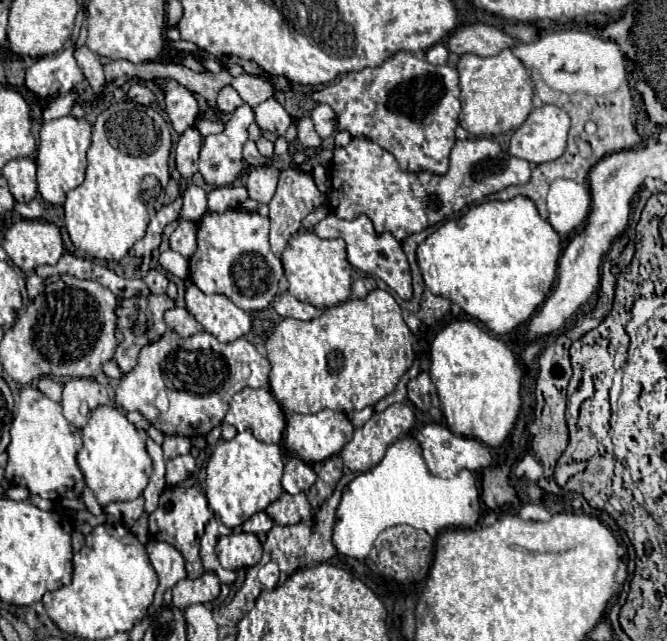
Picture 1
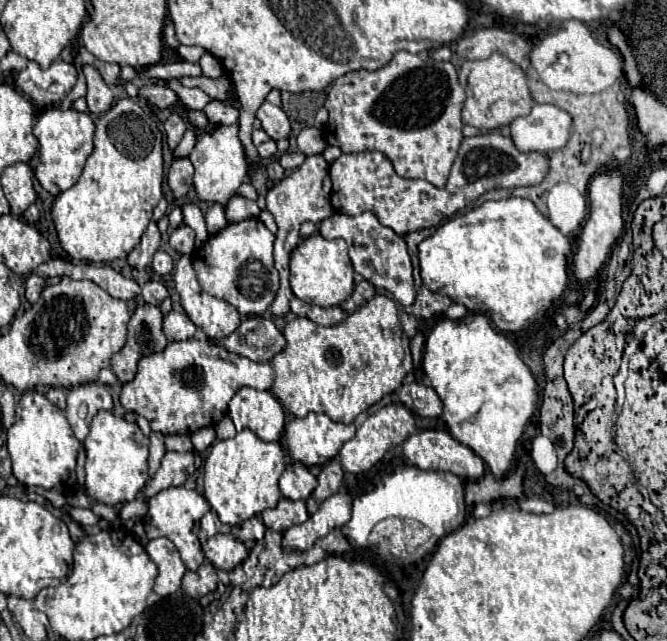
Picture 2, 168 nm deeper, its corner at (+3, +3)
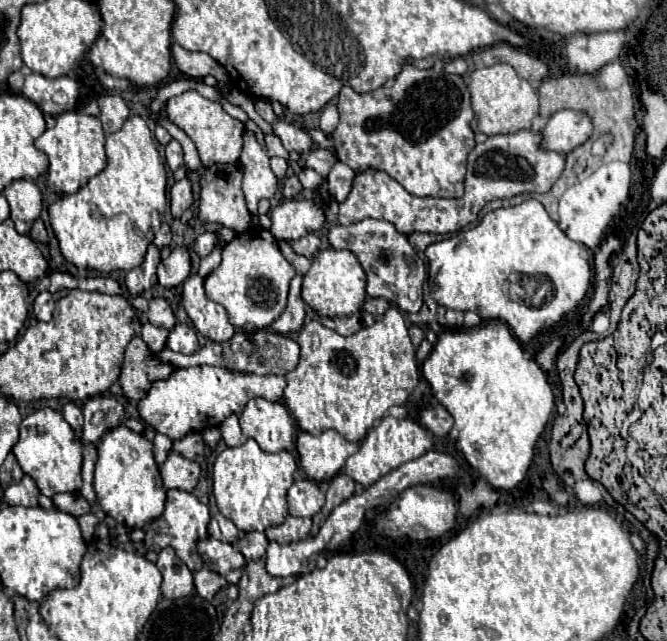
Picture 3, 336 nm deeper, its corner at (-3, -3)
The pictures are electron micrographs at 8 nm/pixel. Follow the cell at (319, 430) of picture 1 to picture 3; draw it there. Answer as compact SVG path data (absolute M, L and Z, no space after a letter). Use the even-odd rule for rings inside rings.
M325 430L321 434L299 432L297 452L305 474L311 480L331 480L345 466L345 460L359 450L357 442L349 442L335 430Z

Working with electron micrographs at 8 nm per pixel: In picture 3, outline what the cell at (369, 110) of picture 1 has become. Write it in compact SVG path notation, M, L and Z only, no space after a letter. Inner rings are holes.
M411 62L403 66L391 86L381 86L377 90L359 94L351 86L343 86L337 100L339 108L339 126L331 134L331 140L337 150L337 158L351 166L355 172L367 168L377 168L395 178L409 194L415 196L439 196L439 198L459 198L463 196L463 178L465 162L471 152L471 102L469 90L461 76L437 74L433 68L421 70Z

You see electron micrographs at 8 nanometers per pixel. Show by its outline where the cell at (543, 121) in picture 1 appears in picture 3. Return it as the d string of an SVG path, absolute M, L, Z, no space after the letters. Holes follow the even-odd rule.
M559 110L541 128L541 148L567 154L591 136L591 120L583 112Z

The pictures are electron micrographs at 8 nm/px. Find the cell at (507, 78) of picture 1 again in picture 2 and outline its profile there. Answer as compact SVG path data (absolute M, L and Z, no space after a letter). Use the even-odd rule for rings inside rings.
M499 52L491 54L485 60L467 60L459 70L459 82L467 92L467 100L463 106L463 124L475 126L481 132L491 132L501 126L509 126L515 118L527 116L533 108L533 98L527 86L527 74Z

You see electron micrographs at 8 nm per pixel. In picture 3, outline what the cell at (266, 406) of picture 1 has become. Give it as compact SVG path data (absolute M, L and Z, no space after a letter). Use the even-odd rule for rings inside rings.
M253 398L239 416L245 438L253 438L265 452L281 452L293 448L295 420L281 402Z

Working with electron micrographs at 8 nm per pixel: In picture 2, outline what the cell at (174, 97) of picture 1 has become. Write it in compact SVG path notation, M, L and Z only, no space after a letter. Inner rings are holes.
M173 112L173 114L165 120L163 126L165 126L165 132L167 132L167 144L169 144L171 150L175 150L177 144L179 144L179 140L183 138L183 134L185 134L185 130L187 130L187 122L185 122L177 112Z

